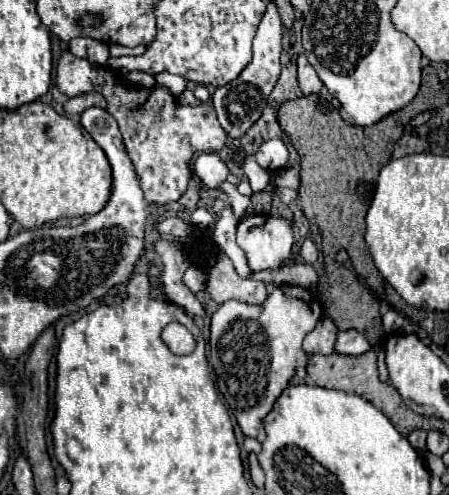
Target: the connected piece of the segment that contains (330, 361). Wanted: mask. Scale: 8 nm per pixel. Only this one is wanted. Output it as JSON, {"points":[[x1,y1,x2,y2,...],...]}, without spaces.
{"points":[[368,350,366,354,360,356,344,356,338,352,332,352,328,356,322,354,310,354,308,358,308,366,306,366,308,378,322,388,336,388,336,390,344,390,344,392,354,392,362,398,366,398,372,406,376,406,380,412,384,412,390,422,396,426,396,430,404,436,408,436,412,432,412,428,426,428,428,420,420,414,414,414,404,400,400,398,398,390,390,384,384,384,378,380,378,370,376,370,376,352]]}

